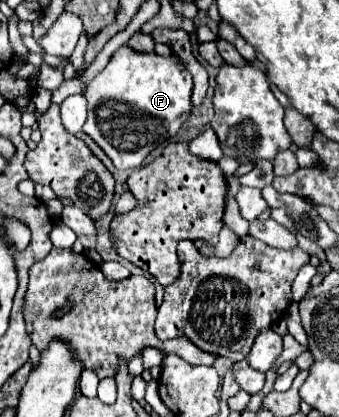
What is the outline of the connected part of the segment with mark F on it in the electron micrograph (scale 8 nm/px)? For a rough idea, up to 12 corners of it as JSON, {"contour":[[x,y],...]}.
{"contour":[[120,46],[88,84],[84,132],[134,170],[186,122],[178,58]]}

